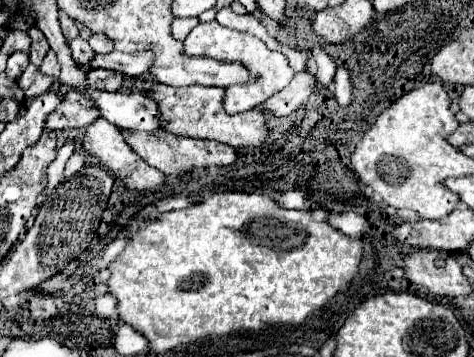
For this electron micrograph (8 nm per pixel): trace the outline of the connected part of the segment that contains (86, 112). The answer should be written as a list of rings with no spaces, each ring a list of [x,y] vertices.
[[[77,91],[67,93],[64,101],[45,118],[45,128],[85,128],[89,122],[97,120],[97,108],[91,100]]]

